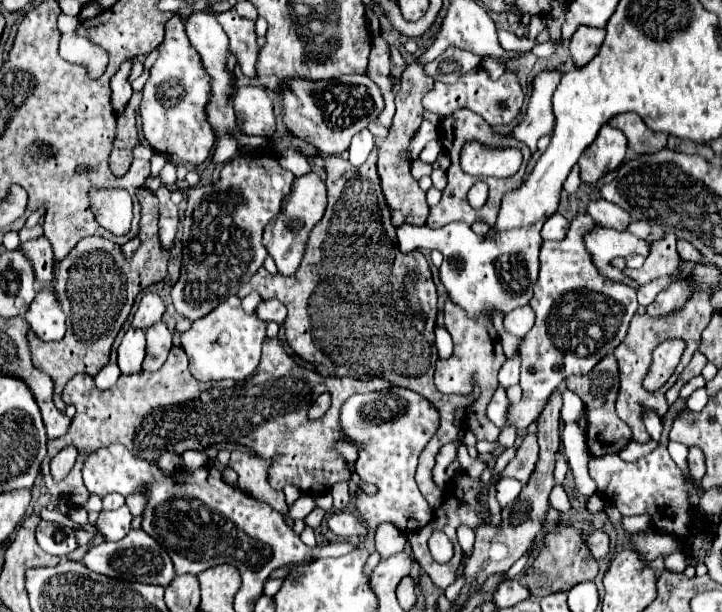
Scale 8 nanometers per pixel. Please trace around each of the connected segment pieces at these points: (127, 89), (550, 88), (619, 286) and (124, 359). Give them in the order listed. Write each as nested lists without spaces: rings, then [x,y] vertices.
[[[132,59],[124,61],[110,81],[112,105],[117,115],[123,112],[133,94],[133,89],[128,81],[131,68]]]
[[[542,70],[536,74],[532,82],[532,96],[528,100],[524,120],[510,132],[516,140],[524,142],[530,152],[536,152],[536,142],[540,136],[550,134],[554,128],[554,112],[552,112],[552,94],[558,86],[560,72],[558,70]]]
[[[578,214],[562,242],[542,244],[540,276],[530,300],[536,312],[536,324],[520,344],[522,400],[510,404],[506,410],[506,424],[516,430],[528,428],[538,418],[542,406],[546,406],[546,398],[562,380],[572,374],[590,372],[606,354],[614,352],[626,338],[630,318],[638,308],[632,286],[602,278],[590,266],[590,258],[582,250],[582,226],[590,226],[590,222],[592,218],[588,214]]]
[[[130,328],[120,346],[118,346],[118,362],[122,374],[134,374],[142,370],[142,360],[144,360],[144,330]]]

